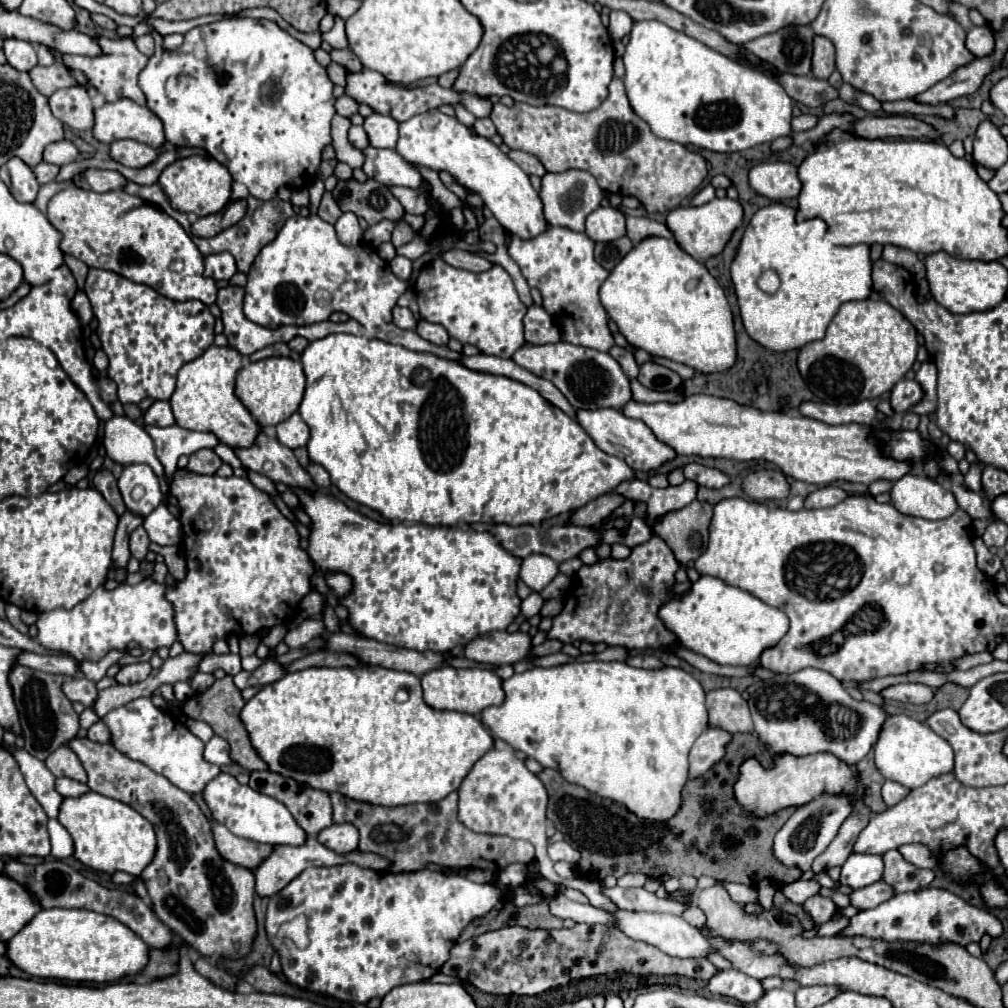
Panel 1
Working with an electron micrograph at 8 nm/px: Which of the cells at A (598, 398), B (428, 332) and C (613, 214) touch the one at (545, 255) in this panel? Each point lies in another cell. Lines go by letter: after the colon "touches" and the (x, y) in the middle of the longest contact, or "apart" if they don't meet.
A: touches (584, 346)
B: apart
C: touches (589, 236)

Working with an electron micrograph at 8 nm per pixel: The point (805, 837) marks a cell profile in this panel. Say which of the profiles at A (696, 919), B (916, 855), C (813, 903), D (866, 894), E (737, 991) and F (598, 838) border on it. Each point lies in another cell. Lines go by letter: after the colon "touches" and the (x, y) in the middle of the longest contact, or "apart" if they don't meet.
A: apart
B: apart
C: apart
D: apart
E: apart
F: touches (785, 865)

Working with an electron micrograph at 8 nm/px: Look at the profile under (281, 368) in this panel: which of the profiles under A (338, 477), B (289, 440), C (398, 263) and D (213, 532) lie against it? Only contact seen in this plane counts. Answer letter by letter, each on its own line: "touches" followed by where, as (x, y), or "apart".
A: touches (304, 386)
B: touches (285, 419)
C: apart
D: apart

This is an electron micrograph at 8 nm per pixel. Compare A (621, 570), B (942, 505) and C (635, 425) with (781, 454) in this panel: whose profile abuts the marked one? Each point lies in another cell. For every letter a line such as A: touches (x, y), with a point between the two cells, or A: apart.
A: apart
B: touches (903, 476)
C: touches (651, 431)

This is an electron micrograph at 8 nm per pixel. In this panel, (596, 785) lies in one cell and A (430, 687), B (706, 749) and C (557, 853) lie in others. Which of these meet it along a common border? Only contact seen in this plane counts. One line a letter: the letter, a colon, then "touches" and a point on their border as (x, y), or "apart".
A: touches (496, 705)
B: touches (690, 750)
C: apart

